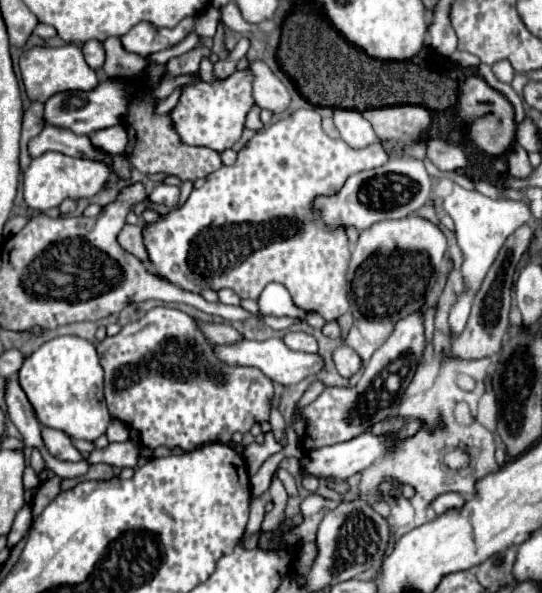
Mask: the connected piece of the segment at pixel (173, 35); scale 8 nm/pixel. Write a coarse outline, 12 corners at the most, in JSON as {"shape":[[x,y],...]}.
{"shape":[[190,16],[174,28],[140,22],[124,34],[126,52],[148,56],[192,32]]}

